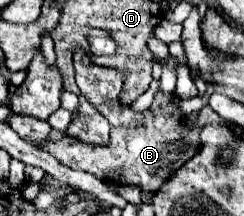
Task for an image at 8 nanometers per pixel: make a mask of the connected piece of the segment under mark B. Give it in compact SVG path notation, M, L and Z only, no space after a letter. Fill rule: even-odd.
M76 49L74 53L74 69L76 69L76 85L82 91L82 95L110 121L110 143L108 145L88 145L78 139L62 137L58 141L44 141L44 145L38 145L38 149L50 153L56 157L62 165L78 171L88 171L96 175L102 181L112 181L116 185L136 185L144 193L156 193L162 183L180 169L200 147L198 133L206 123L218 121L218 115L210 109L210 105L204 105L198 117L198 123L194 129L186 129L184 121L186 115L178 109L178 97L156 93L156 99L152 107L144 113L134 113L130 107L122 107L118 103L118 93L122 89L122 75L114 69L98 67L82 49Z

